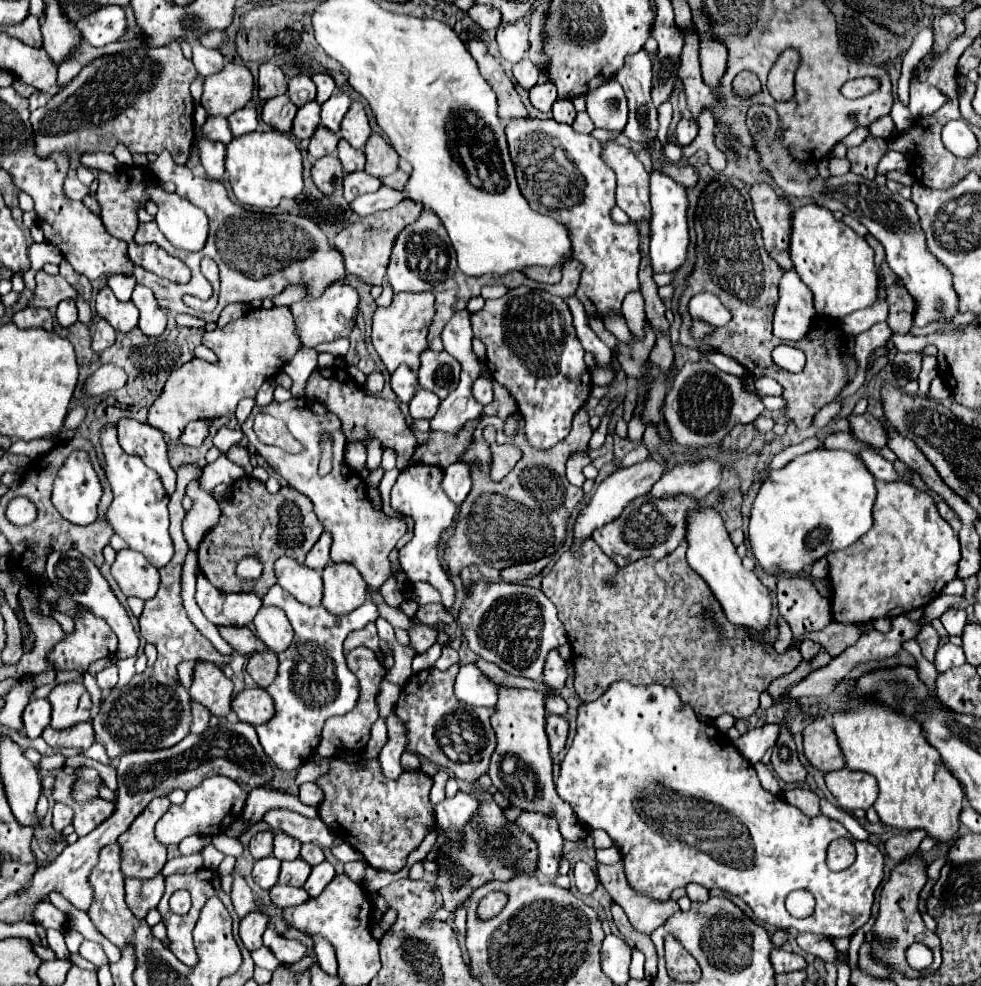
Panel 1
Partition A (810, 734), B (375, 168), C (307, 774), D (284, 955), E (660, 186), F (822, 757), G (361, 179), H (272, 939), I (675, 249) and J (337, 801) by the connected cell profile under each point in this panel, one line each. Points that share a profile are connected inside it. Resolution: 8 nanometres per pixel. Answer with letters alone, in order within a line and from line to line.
A F
B
C
D H
E I
G
J

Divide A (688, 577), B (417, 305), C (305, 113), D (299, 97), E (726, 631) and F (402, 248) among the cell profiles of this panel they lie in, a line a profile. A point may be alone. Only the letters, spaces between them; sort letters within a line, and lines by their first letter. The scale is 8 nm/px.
A E
B
C
D
F

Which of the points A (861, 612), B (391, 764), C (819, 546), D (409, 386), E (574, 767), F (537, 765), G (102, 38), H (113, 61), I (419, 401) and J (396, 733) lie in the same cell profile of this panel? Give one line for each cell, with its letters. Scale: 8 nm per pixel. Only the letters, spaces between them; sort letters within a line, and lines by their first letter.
A
B J
C
D
E
F
G
H
I

